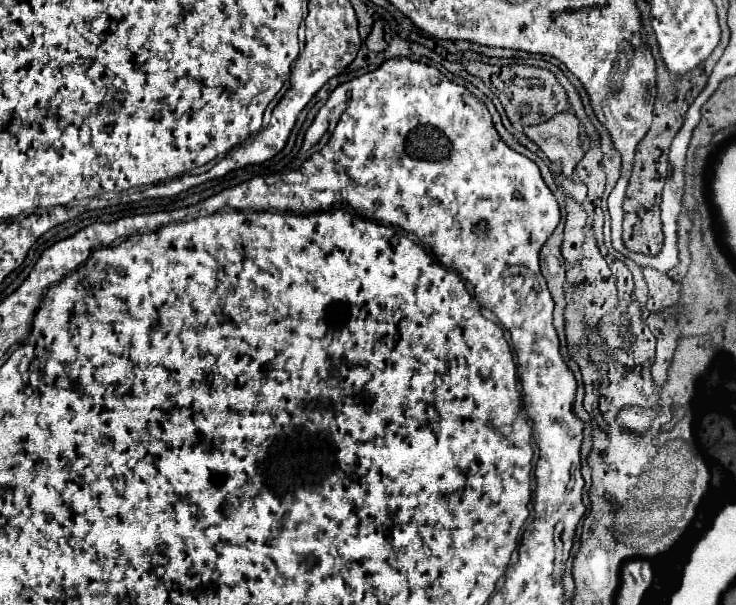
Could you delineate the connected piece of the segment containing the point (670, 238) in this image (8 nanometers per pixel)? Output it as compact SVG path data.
M666 234L666 246L662 246L662 250L656 256L632 254L628 248L618 250L618 252L628 256L630 260L634 260L638 266L650 266L650 268L656 268L660 272L668 272L670 268L674 268L678 264L678 254L672 254L672 250L678 250L676 248L676 234Z

